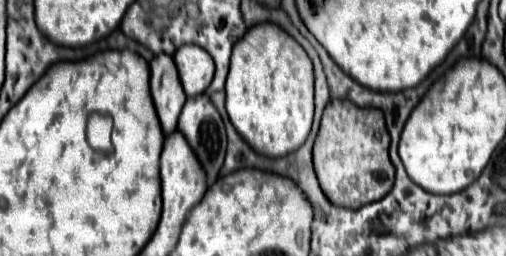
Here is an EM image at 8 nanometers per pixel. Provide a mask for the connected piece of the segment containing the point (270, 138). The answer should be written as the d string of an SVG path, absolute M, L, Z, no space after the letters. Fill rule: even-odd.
M256 24L236 42L226 80L226 110L238 134L260 154L286 156L304 144L314 116L312 62L278 24Z

